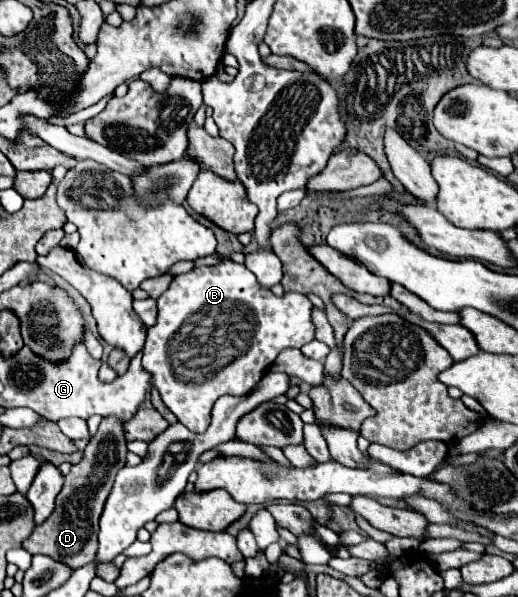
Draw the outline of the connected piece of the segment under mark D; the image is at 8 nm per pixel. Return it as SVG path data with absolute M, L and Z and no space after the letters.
M117 416L103 418L95 438L87 444L83 452L83 460L71 466L71 472L65 476L65 484L57 496L53 514L33 530L33 534L23 542L23 548L29 554L45 554L55 562L69 566L71 570L95 562L99 516L111 492L115 474L125 464L125 456L127 456L127 440L123 432L123 420Z

